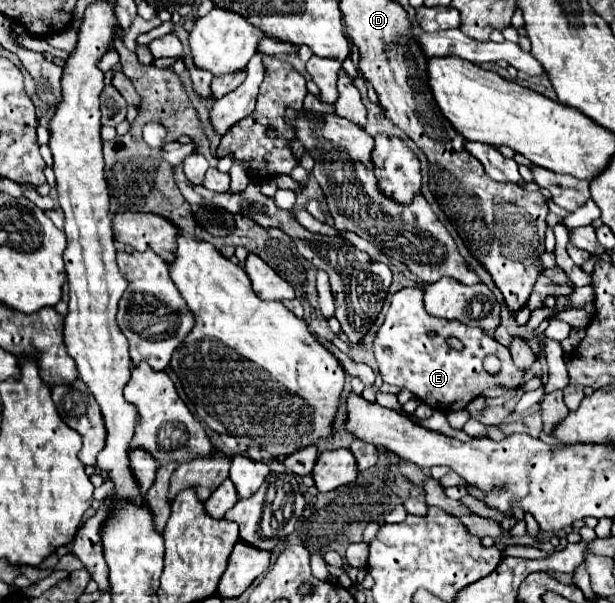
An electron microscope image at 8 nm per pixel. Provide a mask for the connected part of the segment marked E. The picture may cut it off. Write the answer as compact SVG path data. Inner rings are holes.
M404 287L392 297L386 321L376 333L374 351L384 383L406 387L420 401L442 413L464 409L486 389L506 387L508 391L512 391L522 385L524 377L524 373L512 363L508 347L500 345L482 329L458 325L458 321L434 321L434 317L430 317L422 305L420 287ZM432 331L436 331L434 337L430 337ZM450 337L460 339L464 343L464 349L452 349L448 345ZM386 349L390 349L390 355L386 353ZM486 355L496 355L502 361L502 369L498 375L490 375L484 371L482 361Z

